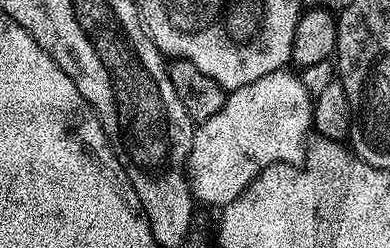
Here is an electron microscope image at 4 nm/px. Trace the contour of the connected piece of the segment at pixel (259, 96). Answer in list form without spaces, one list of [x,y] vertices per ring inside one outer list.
[[[281,70],[278,72],[271,72],[262,78],[258,78],[258,82],[250,82],[241,88],[231,89],[224,97],[224,105],[222,110],[218,110],[218,114],[214,114],[214,118],[206,118],[195,129],[192,137],[192,152],[188,155],[188,178],[192,181],[192,194],[197,201],[200,200],[204,204],[216,204],[215,206],[223,206],[234,202],[246,189],[251,186],[252,181],[264,168],[268,168],[271,164],[295,164],[297,166],[303,165],[306,159],[306,149],[310,143],[310,135],[313,131],[312,109],[314,96],[310,91],[309,86],[304,82],[299,75],[288,72],[289,70]]]

